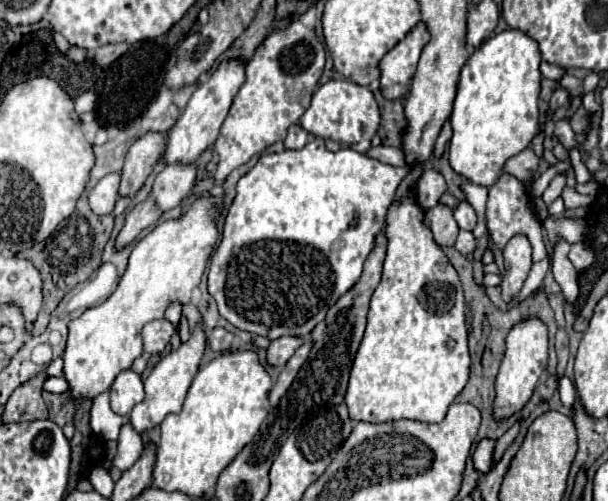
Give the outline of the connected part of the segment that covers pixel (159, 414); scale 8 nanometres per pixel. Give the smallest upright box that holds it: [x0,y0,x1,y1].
[129,321,207,433]

